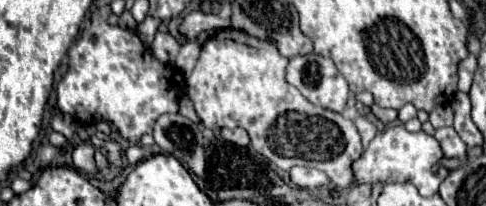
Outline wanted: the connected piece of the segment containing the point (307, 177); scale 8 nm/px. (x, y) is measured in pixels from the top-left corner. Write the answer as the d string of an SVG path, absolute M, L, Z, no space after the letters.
M291 167L289 177L291 177L291 181L297 187L303 187L303 189L313 189L313 187L325 187L325 185L329 185L329 177L325 173L319 173L317 169Z

